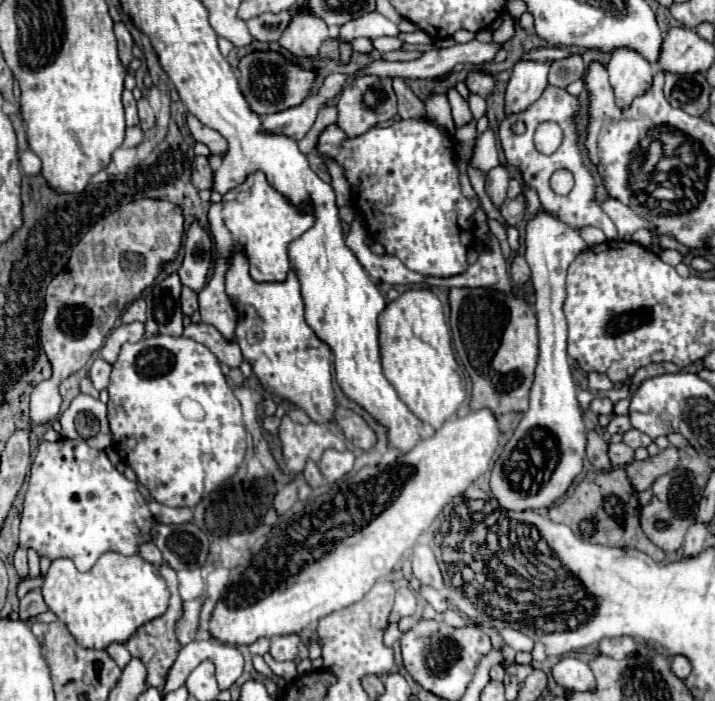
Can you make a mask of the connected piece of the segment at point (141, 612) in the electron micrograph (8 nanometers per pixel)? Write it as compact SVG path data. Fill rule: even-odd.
M105 553L87 573L77 571L73 561L69 561L67 557L53 559L53 563L47 571L45 583L41 587L41 593L43 593L47 607L69 627L69 631L75 635L77 643L81 647L89 647L89 649L105 649L113 641L125 643L137 631L139 625L163 615L169 605L169 597L171 597L167 583L155 565L147 563L139 555L127 557L121 553Z

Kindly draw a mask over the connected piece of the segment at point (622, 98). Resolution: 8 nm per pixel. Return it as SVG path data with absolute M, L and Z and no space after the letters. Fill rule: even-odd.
M615 49L607 63L607 71L619 107L627 107L637 95L645 93L653 81L651 63L635 49Z

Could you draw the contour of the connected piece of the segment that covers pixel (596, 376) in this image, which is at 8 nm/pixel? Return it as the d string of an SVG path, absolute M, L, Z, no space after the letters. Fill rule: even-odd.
M589 373L587 379L589 379L589 389L591 391L609 391L613 387L613 383L601 373Z

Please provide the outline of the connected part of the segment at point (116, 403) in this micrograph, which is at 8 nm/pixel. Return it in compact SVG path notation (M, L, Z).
M143 337L137 343L125 343L119 359L113 363L109 391L109 425L113 445L119 457L133 467L137 479L149 493L169 507L193 507L209 495L225 479L233 477L245 455L245 427L241 419L241 405L221 373L221 365L205 345L189 337Z

